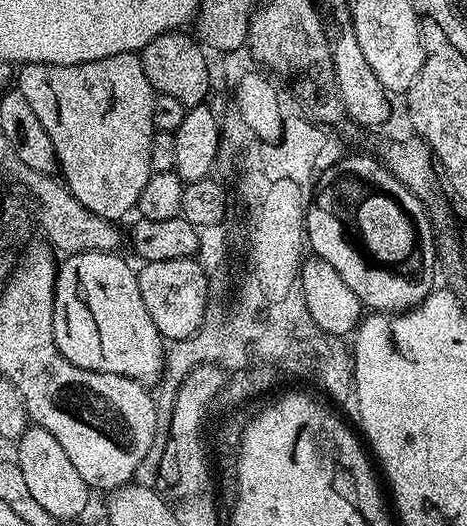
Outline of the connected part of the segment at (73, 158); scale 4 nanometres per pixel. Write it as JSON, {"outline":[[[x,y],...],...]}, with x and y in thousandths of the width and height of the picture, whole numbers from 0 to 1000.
{"outline":[[[259,101],[257,105],[231,105],[231,112],[206,112],[203,116],[163,120],[161,124],[96,124],[94,120],[47,124],[34,139],[34,169],[51,181],[51,188],[58,190],[60,200],[77,215],[77,224],[86,226],[94,249],[103,253],[103,262],[111,268],[111,279],[118,281],[122,319],[128,323],[131,342],[152,371],[161,373],[191,401],[203,403],[206,409],[218,411],[242,424],[259,422],[259,413],[270,413],[276,405],[285,407],[296,395],[300,363],[308,363],[308,354],[317,350],[325,327],[321,319],[325,264],[334,251],[325,234],[325,196],[334,173],[325,165],[325,158],[317,158],[317,143],[308,143],[302,106],[296,101]]]}

